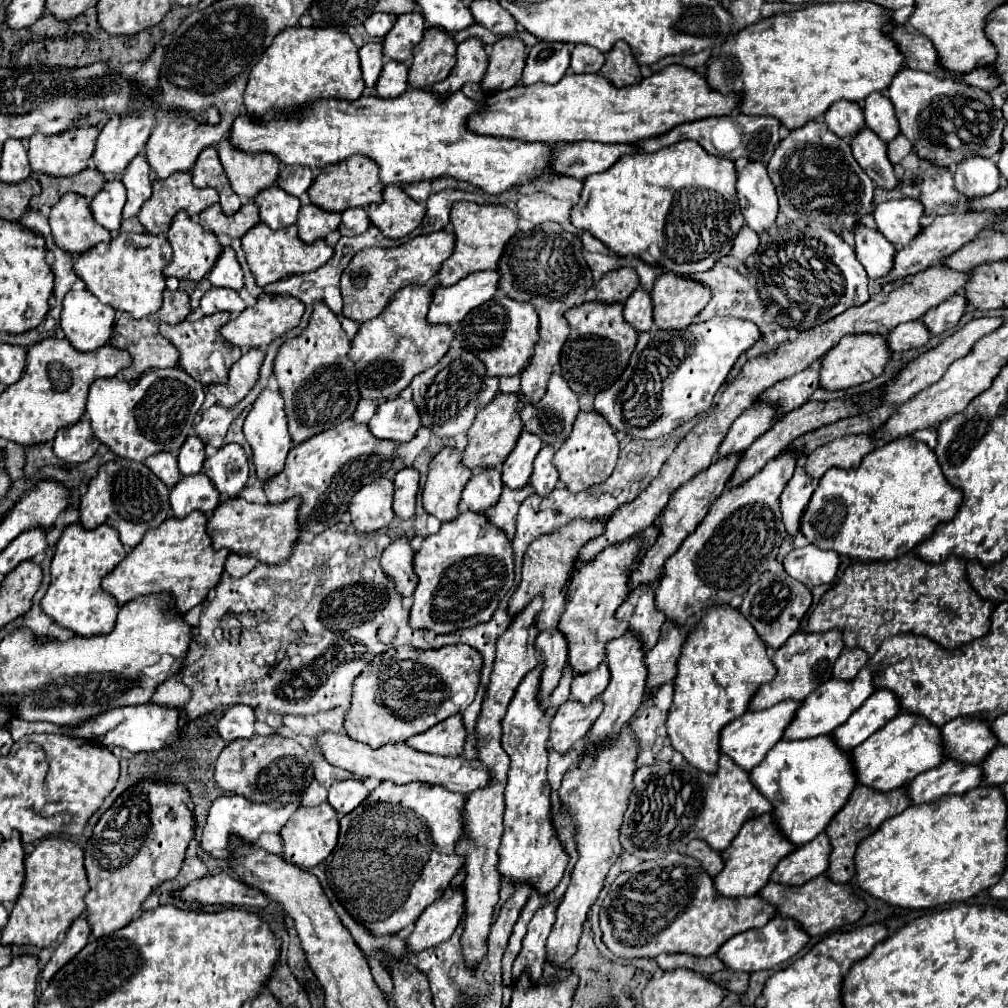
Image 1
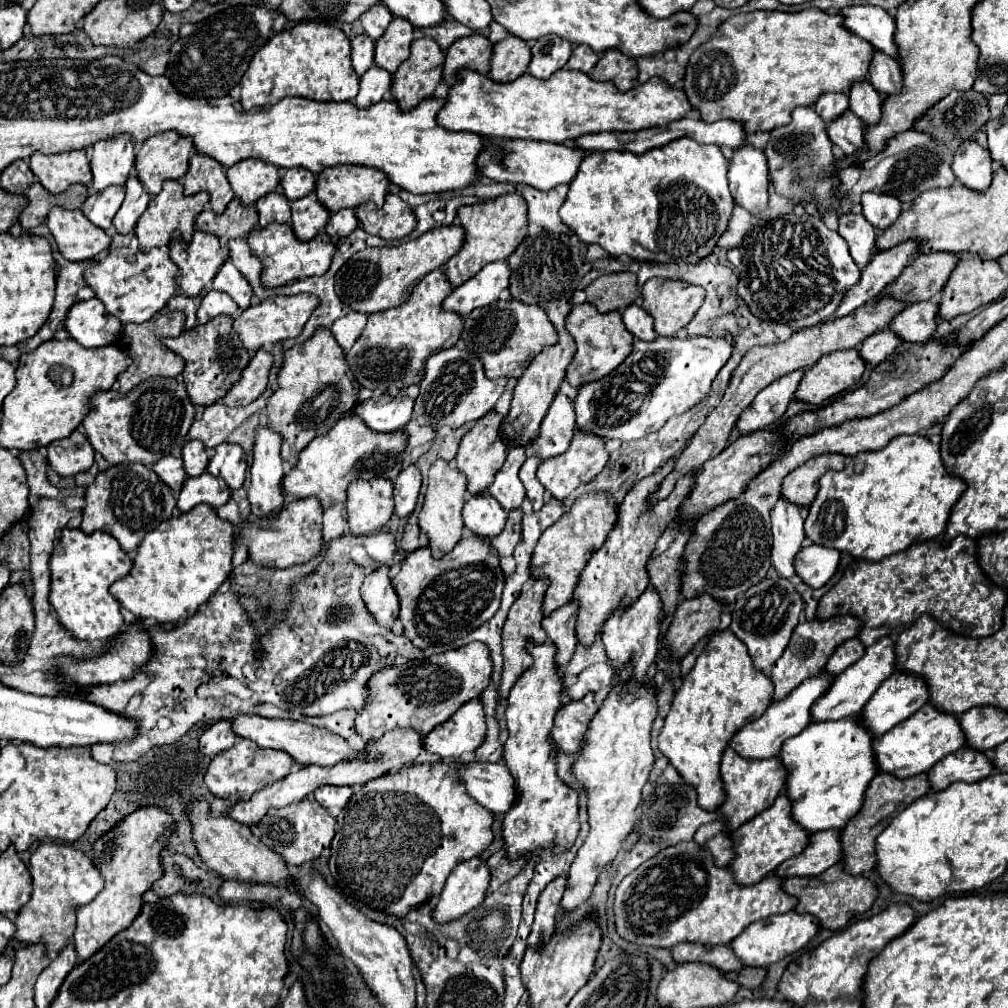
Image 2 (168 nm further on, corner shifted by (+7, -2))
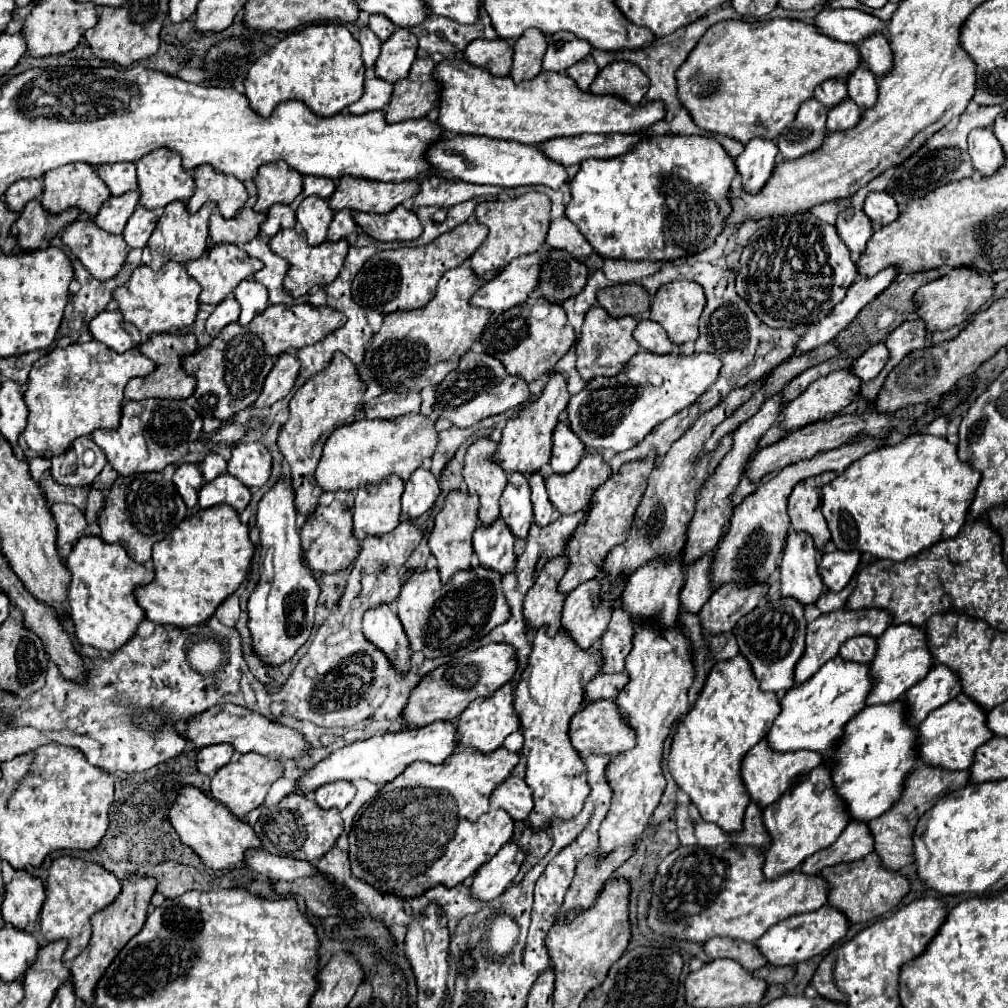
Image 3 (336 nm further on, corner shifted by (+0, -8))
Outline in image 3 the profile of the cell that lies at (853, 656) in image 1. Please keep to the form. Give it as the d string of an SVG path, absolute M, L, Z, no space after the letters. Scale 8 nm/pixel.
M854 636L846 640L840 648L840 656L852 662L868 664L876 656L876 638L872 636Z

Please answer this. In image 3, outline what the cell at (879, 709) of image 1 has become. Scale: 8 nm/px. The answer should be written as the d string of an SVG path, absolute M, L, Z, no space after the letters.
M936 664L930 670L930 674L924 680L920 680L916 686L912 686L904 696L904 700L910 704L908 706L910 724L912 726L922 724L932 710L954 700L960 692L962 686L958 674L944 664Z

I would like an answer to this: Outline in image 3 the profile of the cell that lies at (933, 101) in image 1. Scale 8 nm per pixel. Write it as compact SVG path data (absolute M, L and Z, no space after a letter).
M872 34L868 38L864 38L858 46L860 58L862 62L874 72L874 76L882 76L886 74L886 70L892 68L892 50L888 46L888 38L882 34Z

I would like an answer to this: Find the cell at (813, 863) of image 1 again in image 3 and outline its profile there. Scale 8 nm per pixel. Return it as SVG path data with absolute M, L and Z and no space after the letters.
M852 820L832 846L812 854L806 862L802 862L800 870L806 874L818 874L826 866L862 860L866 854L874 850L874 836L872 830L866 826L868 822Z

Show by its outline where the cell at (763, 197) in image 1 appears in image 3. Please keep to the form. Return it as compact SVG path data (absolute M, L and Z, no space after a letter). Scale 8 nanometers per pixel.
M774 18L774 20L756 22L756 26L754 22L744 22L744 20L724 20L708 28L708 32L698 40L694 50L686 58L686 62L678 68L676 72L678 100L686 110L690 110L692 120L702 130L730 136L742 144L750 140L744 152L734 160L734 164L742 174L744 190L756 194L766 184L766 180L770 178L776 166L778 146L772 142L772 138L776 138L794 120L798 106L814 94L814 88L822 80L846 78L858 64L860 64L860 54L856 46L834 42L828 36L818 34L814 26L798 20Z

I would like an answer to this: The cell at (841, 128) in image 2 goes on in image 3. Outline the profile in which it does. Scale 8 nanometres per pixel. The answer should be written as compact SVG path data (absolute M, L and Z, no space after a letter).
M844 98L842 102L838 102L834 108L828 110L828 130L836 132L836 130L848 130L848 128L854 128L860 120L860 106L850 100L850 98Z

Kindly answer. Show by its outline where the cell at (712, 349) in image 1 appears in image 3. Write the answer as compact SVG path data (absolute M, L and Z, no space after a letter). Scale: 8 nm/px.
M642 350L634 354L616 376L594 378L582 392L574 394L566 406L568 424L586 448L612 448L614 452L624 452L638 444L656 424L694 404L694 400L714 384L720 366L720 360L706 352L660 356Z

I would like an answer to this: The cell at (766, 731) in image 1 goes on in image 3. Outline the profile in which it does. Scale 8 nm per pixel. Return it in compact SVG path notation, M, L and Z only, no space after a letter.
M836 656L828 660L810 680L794 686L782 698L782 712L770 728L766 740L776 752L816 750L830 754L838 740L844 738L844 726L866 706L866 698L872 692L874 680L870 680L870 664L858 664Z

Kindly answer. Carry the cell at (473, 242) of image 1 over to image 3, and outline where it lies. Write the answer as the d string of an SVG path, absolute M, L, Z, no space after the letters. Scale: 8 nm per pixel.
M528 192L524 196L512 198L508 202L480 202L476 208L476 220L486 224L490 228L488 238L484 240L484 244L470 256L470 266L474 272L480 274L480 278L484 278L486 282L496 278L504 266L522 254L530 254L536 252L544 246L546 240L546 232L550 226L550 198L546 198L544 194L538 192Z

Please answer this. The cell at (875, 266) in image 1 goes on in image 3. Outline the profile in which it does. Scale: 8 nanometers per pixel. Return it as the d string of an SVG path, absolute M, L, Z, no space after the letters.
M848 206L838 212L836 230L838 230L838 236L842 238L842 242L854 254L862 254L866 248L866 242L872 236L870 218L860 208L854 208L854 206Z

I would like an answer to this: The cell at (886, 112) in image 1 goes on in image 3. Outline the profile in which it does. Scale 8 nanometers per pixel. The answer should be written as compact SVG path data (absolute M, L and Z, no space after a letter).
M858 66L846 80L846 86L848 86L848 96L852 100L856 100L856 104L860 108L870 108L878 94L876 94L876 76L866 70L866 66Z

